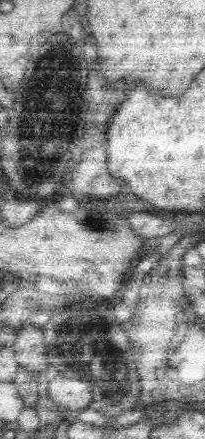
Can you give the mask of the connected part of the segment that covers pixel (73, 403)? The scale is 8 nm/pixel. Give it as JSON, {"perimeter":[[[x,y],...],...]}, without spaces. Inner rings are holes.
{"perimeter":[[[52,374],[49,377],[48,394],[57,406],[65,406],[65,412],[75,417],[91,404],[91,389],[79,378],[66,378]]]}

